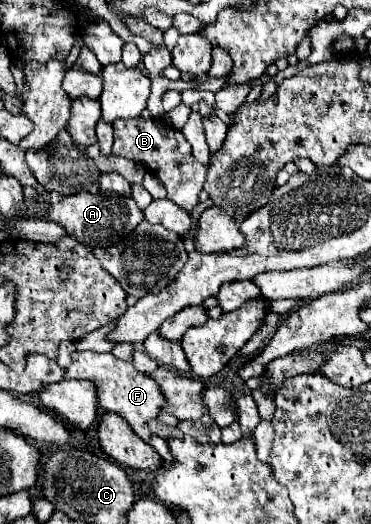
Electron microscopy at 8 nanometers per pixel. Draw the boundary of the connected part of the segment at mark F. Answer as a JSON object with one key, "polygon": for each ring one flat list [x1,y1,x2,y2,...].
{"polygon":[[75,352,73,354,73,364,67,368,65,378,95,380,97,386,99,386,97,396,99,396,101,408,107,410,107,412,115,412,115,414,123,416,139,438,143,438,145,442,151,440,151,432,149,432,147,422,155,420,159,416,159,412,165,408,167,400,165,400,159,384,153,378,137,372,131,362,123,362,123,360,115,358,111,352,105,352,105,354]]}

